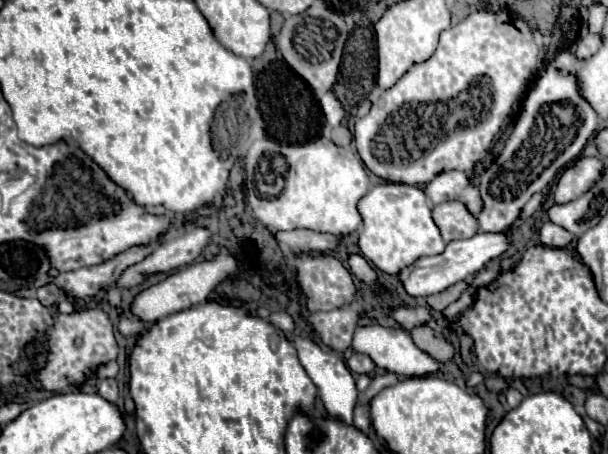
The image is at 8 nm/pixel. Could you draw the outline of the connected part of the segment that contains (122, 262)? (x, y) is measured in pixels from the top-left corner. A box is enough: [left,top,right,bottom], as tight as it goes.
[56,243,158,301]

